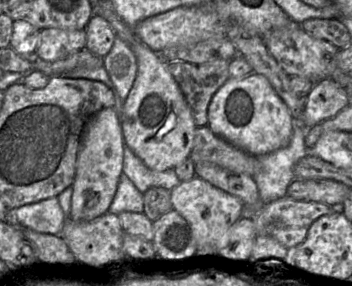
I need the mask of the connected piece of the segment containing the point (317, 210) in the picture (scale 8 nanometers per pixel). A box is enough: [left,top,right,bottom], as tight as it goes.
[252,196,332,249]

